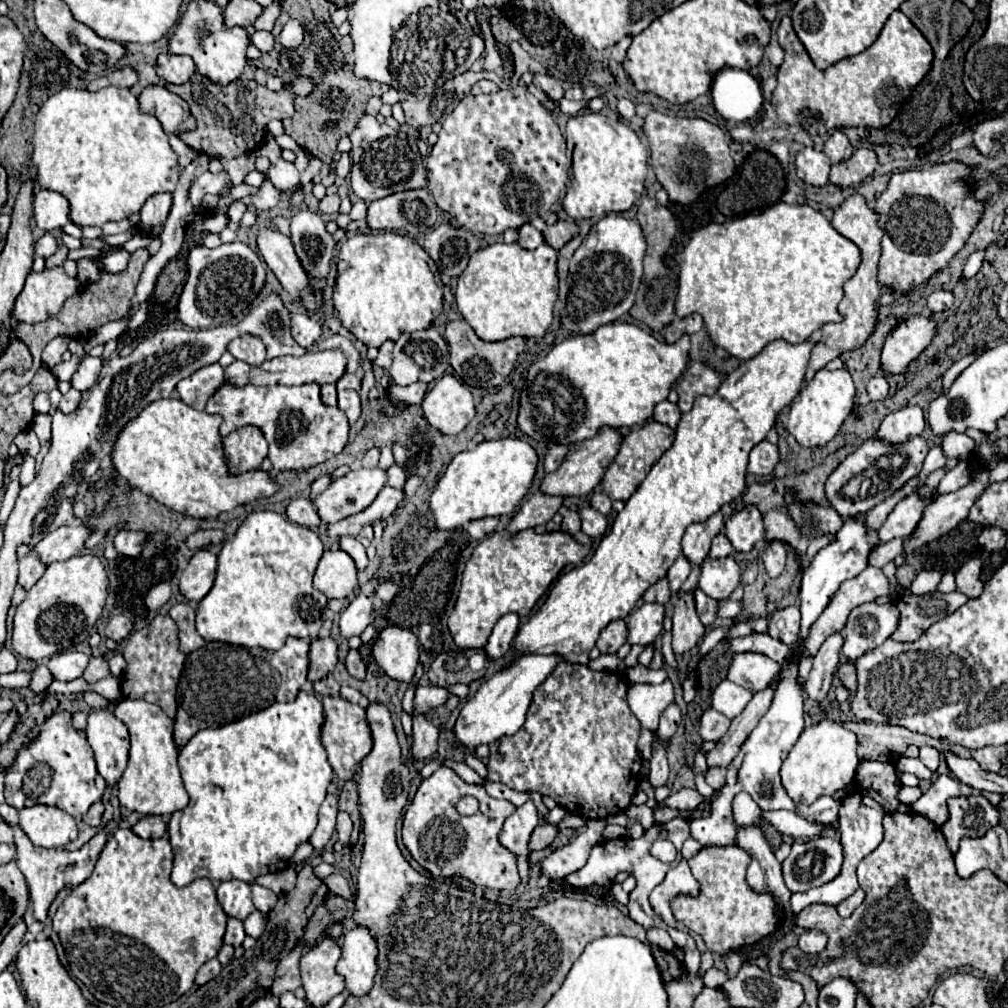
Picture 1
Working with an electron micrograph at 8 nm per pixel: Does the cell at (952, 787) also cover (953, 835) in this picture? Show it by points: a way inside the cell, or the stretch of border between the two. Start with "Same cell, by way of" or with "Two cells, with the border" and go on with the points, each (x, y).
Two cells, with the border (941, 828), (949, 820), (948, 802), (952, 798), (983, 795), (993, 807), (998, 808)

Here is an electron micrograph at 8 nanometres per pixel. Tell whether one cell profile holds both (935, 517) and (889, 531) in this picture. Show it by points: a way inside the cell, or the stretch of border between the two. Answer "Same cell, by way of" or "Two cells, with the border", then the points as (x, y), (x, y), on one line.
Two cells, with the border (908, 538), (919, 528), (919, 523), (923, 520), (927, 507), (942, 494)

